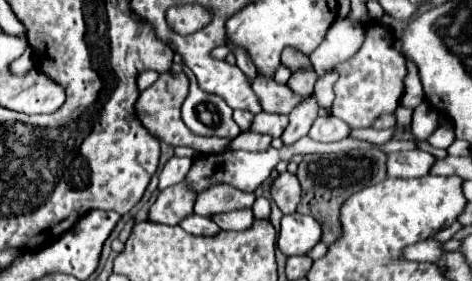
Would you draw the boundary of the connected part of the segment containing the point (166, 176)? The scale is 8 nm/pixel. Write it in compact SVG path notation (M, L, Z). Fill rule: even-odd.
M171 157L159 175L159 189L163 191L169 185L177 185L179 181L183 181L187 177L191 165L193 165L193 161L187 157Z

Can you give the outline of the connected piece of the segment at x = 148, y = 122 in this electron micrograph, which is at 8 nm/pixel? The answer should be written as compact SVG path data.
M161 73L159 79L147 87L145 91L141 91L137 103L135 103L135 113L137 113L137 119L141 121L141 125L145 125L145 129L149 131L151 137L171 145L171 147L191 147L195 149L197 153L223 153L229 143L233 141L231 137L227 139L221 139L221 137L201 137L201 135L195 135L191 133L185 123L181 121L181 115L179 115L179 109L181 109L181 103L185 101L185 95L189 93L189 79L185 73L179 73L179 75L171 75L171 73Z

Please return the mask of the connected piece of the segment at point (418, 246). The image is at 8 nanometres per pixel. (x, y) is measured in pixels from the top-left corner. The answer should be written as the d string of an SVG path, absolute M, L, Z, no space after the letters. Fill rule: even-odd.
M427 239L427 241L421 241L421 243L415 243L415 245L409 245L403 249L403 257L409 259L409 261L439 261L441 255L443 255L443 243L437 241L437 239Z

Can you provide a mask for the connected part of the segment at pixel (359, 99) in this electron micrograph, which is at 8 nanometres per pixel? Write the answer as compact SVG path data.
M373 21L373 25L367 23L365 33L367 39L359 53L355 53L349 61L337 65L341 77L335 83L333 115L345 119L353 127L371 127L379 115L395 111L403 93L403 77L407 73L405 57L393 49L391 33L379 21Z

